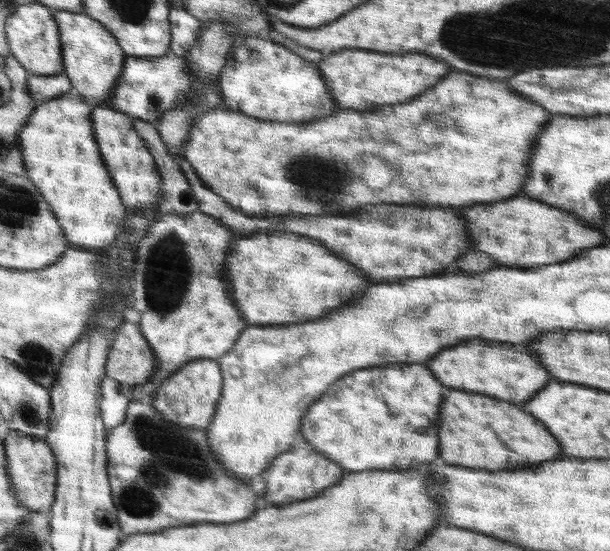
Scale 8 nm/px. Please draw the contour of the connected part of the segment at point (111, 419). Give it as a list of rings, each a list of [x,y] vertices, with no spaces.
[[[105,376],[101,385],[100,415],[107,429],[126,420],[130,397],[122,384]]]

